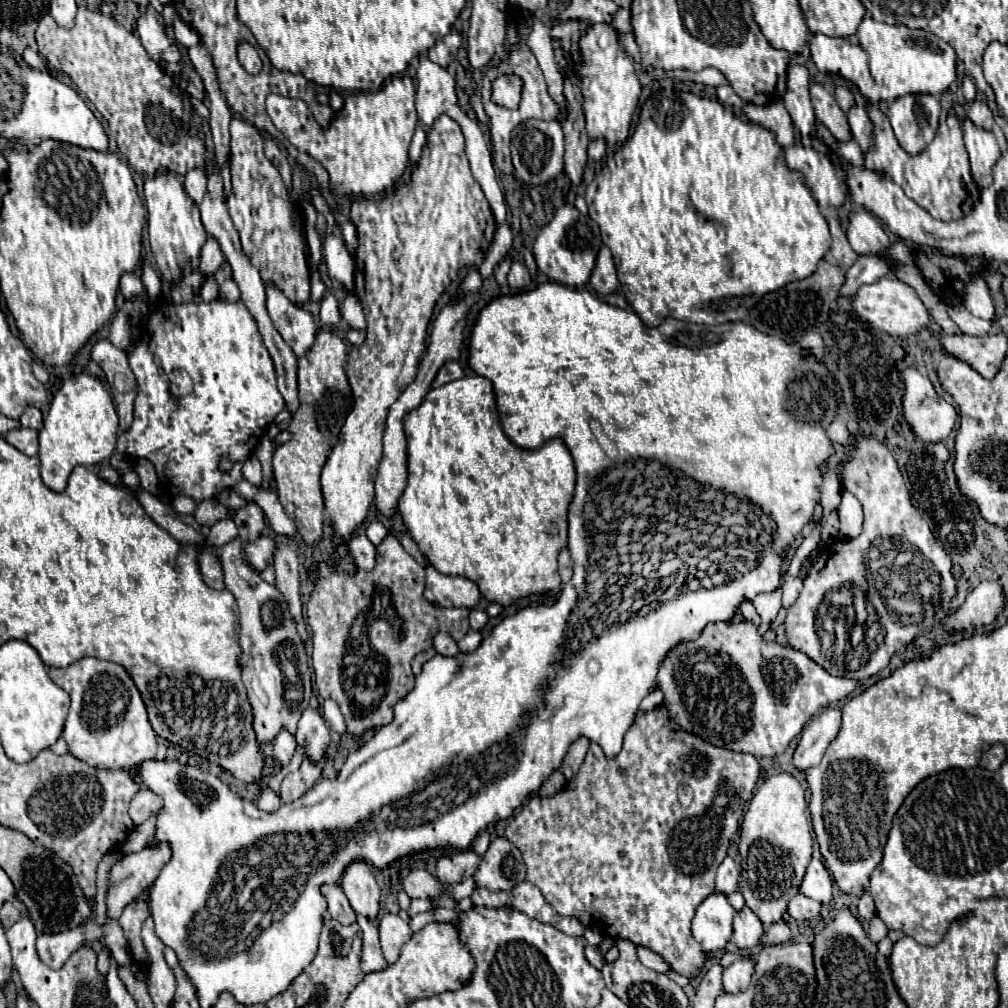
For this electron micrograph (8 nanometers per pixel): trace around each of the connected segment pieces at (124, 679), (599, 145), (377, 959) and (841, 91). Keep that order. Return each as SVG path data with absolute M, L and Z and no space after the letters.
M83 658L67 668L49 668L49 678L71 696L63 738L75 758L105 770L131 770L155 758L157 740L149 726L145 704L123 666L99 658Z
M592 140L588 146L587 154L589 159L594 161L601 161L605 156L606 145L603 140Z
M357 918L357 924L363 930L363 956L361 956L361 968L365 974L379 972L387 968L387 960L383 958L381 946L379 946L379 932L377 926L373 926L367 918Z
M839 86L839 88L835 90L835 100L837 100L837 104L841 106L841 110L843 110L845 114L855 106L855 100L853 100L851 90L845 88L845 86Z

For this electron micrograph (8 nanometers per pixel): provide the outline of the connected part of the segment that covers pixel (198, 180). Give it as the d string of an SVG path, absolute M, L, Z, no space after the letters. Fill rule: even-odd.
M193 168L193 170L189 170L185 174L185 182L183 182L185 184L185 192L193 198L195 204L199 204L203 194L205 194L205 182L207 182L207 178L205 178L205 170L203 168Z

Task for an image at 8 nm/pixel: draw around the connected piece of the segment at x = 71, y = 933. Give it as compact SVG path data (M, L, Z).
M85 924L61 932L61 934L41 934L37 938L37 948L39 948L39 958L49 966L49 968L61 968L65 960L79 950L85 944Z

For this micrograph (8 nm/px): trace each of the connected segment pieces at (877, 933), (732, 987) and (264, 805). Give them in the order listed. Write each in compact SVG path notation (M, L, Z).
M875 916L869 922L869 936L873 938L873 942L879 942L879 940L883 940L887 936L887 926L885 926L885 922L881 922L881 918Z
M741 958L735 960L729 968L723 970L723 988L725 992L741 992L751 984L755 972L755 960L753 958Z
M259 786L259 796L257 796L257 806L265 812L275 812L281 806L281 796L275 794L267 786Z

